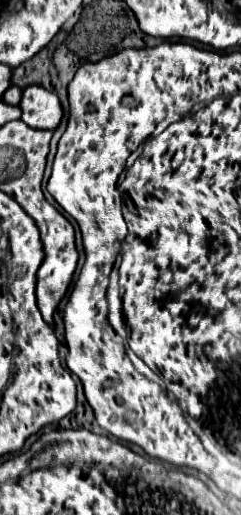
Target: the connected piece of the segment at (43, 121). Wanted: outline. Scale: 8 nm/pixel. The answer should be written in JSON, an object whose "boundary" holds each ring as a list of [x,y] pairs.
{"boundary":[[[30,85],[20,99],[22,121],[32,129],[56,129],[62,119],[62,107],[56,93],[40,85]]]}

